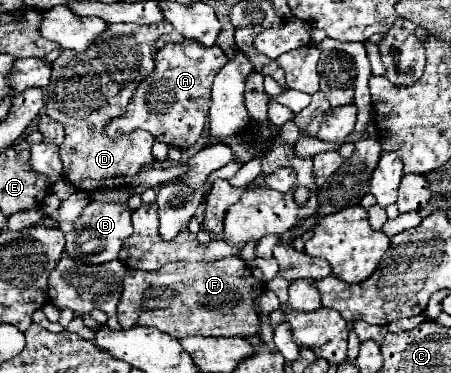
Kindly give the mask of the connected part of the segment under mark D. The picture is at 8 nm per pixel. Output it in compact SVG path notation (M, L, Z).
M168 21L150 23L150 25L108 25L108 31L104 31L104 35L100 35L100 39L96 39L96 43L88 47L88 51L78 53L78 51L62 49L58 59L52 63L50 85L46 87L46 115L62 123L66 129L66 137L60 145L60 159L64 163L64 177L78 191L92 193L112 187L124 187L132 181L132 177L138 171L154 167L158 163L152 157L154 137L148 131L134 131L112 139L104 135L104 127L126 111L138 83L152 73L158 37L164 33L172 33L172 29L174 27Z

